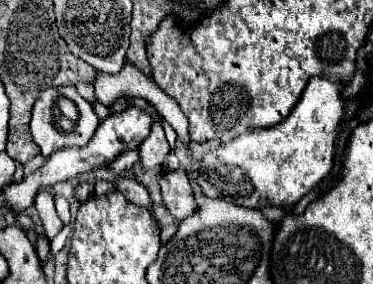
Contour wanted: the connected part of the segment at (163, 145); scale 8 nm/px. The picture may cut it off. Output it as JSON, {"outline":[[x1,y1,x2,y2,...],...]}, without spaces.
{"outline":[[157,118,151,126,151,134,141,144,141,162,143,162,143,166,151,168,155,164,163,164,169,150,171,148,169,148,169,142,165,138,165,132,163,132,163,122,161,122,161,118]]}

